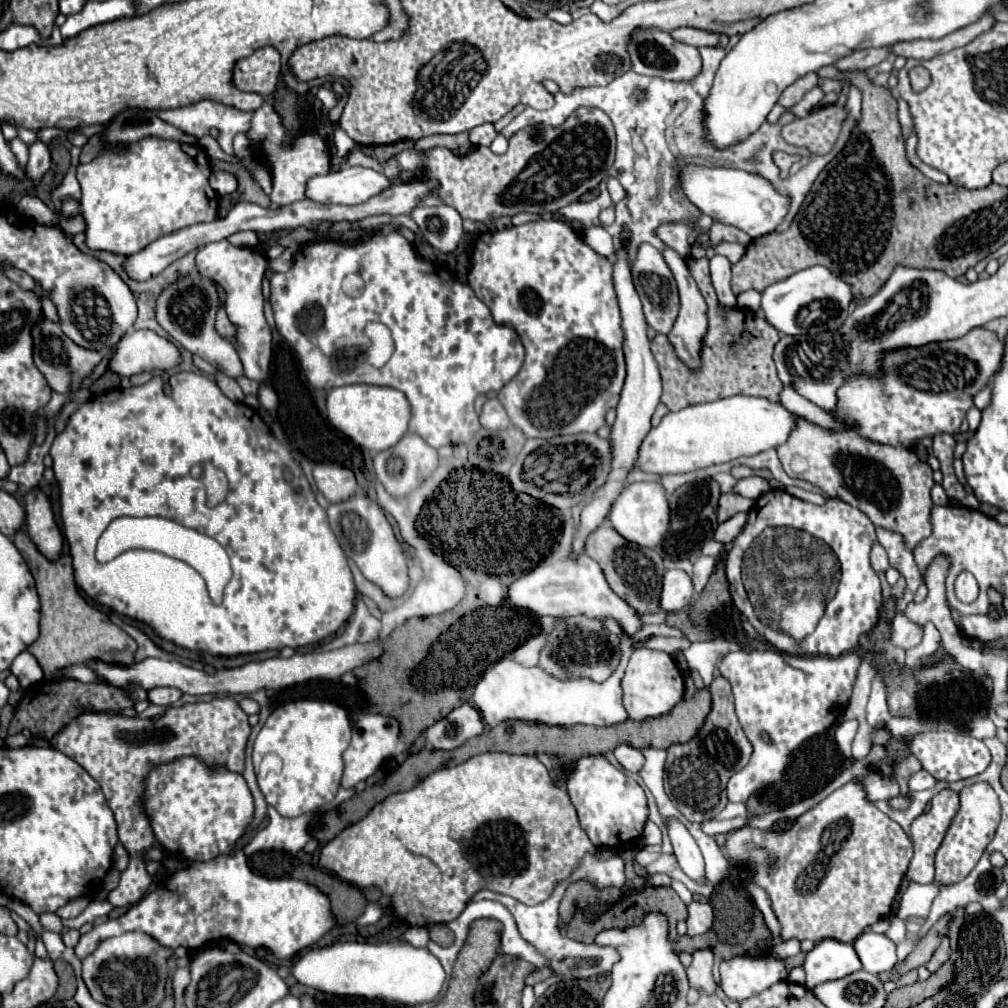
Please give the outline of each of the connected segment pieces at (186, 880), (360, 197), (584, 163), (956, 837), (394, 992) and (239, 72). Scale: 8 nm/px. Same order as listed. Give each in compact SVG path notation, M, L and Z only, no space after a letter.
M234 851L230 855L220 855L208 863L192 863L188 869L176 871L166 885L142 897L128 913L94 927L90 933L84 933L78 945L74 947L74 953L76 957L84 959L108 937L114 937L126 931L142 931L172 949L180 945L186 949L196 949L196 947L206 945L208 941L228 937L236 943L242 943L254 949L260 945L268 947L278 959L292 959L300 949L318 943L324 937L324 933L328 933L334 925L336 925L336 917L332 913L330 899L318 887L292 877L269 879L256 874L248 866L244 853Z
M342 165L340 171L310 179L306 197L316 203L358 205L382 193L390 185L392 181L382 173L376 173L374 169Z
M582 107L574 115L570 115L560 127L530 125L520 129L520 133L512 135L508 143L510 143L508 151L502 155L492 153L490 147L476 147L468 155L460 157L446 147L434 147L430 151L406 149L398 155L398 161L404 171L420 169L422 181L438 181L438 187L430 195L438 197L444 205L452 205L462 219L488 223L504 215L514 217L522 211L538 213L538 215L542 215L544 211L556 213L558 209L578 201L582 193L598 187L598 183L608 177L608 171L614 163L616 135L610 117L604 111Z
M974 783L970 787L964 787L960 791L960 809L954 817L938 853L936 853L936 877L934 883L938 885L950 885L956 881L962 881L978 863L984 849L992 841L996 827L1000 823L1000 809L998 809L998 797L994 789L988 783Z
M404 939L382 943L338 941L328 947L310 949L292 965L298 983L328 995L352 995L368 999L390 999L402 1005L430 1003L440 995L446 971L426 947L412 947Z
M262 47L234 67L234 83L240 91L274 93L280 75L280 53L274 47Z

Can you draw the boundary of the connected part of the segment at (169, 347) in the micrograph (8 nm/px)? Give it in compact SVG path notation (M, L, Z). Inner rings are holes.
M140 329L128 331L120 343L116 355L110 359L114 373L154 373L170 371L182 363L182 355L174 343L156 335L154 331Z

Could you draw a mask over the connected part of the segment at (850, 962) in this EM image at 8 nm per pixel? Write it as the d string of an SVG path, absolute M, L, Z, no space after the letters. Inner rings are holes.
M822 939L816 947L806 955L806 989L814 989L816 985L832 979L846 977L854 971L860 971L860 959L856 957L854 945L842 943L836 939Z

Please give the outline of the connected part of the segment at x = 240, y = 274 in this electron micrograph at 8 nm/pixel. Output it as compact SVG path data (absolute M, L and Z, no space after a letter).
M216 241L202 247L196 255L196 267L200 275L210 277L218 285L224 287L228 299L226 299L226 313L230 321L238 327L236 335L236 351L244 365L244 375L254 381L264 381L270 375L270 361L272 361L272 333L264 317L264 295L262 295L262 279L264 269L268 265L268 259L260 255L256 249L236 247L232 243Z

